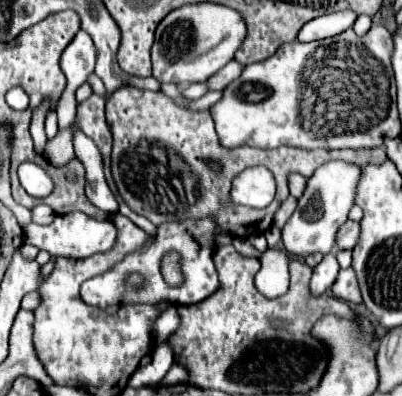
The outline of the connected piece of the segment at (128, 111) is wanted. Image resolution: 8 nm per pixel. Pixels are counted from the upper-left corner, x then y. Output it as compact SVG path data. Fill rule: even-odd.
M120 87L116 89L106 103L106 121L112 129L114 135L114 149L112 149L112 177L118 185L118 191L122 195L122 199L128 203L128 207L132 211L136 211L138 215L144 215L146 219L150 219L154 225L160 225L164 221L182 221L182 219L198 219L198 217L214 217L218 225L226 227L234 237L244 237L244 235L252 235L252 233L260 233L264 229L268 229L272 225L272 217L278 211L278 207L282 205L282 201L286 201L288 193L288 175L290 173L300 173L304 177L312 177L312 173L322 165L328 163L332 159L342 159L346 163L354 163L358 167L364 165L380 165L386 161L386 149L342 149L342 151L332 151L332 149L298 149L298 147L278 147L272 151L266 149L258 149L258 147L236 147L236 149L226 149L220 145L218 135L214 131L214 119L210 117L210 109L204 111L192 111L186 109L182 105L178 105L172 97L164 95L162 91L144 91L138 87ZM204 159L214 159L222 163L222 171L214 173L204 165ZM256 165L264 165L272 171L274 179L276 179L276 197L274 203L270 203L270 207L266 209L250 209L250 207L232 207L228 203L228 193L230 193L230 185L232 179L248 169L248 167L256 167Z

